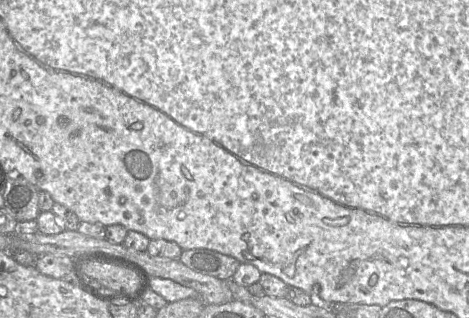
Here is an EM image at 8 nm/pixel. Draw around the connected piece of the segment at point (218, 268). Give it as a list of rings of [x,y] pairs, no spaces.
[[[210,249],[183,250],[178,259],[197,272],[223,281],[233,279],[233,275],[241,263],[232,256]]]

